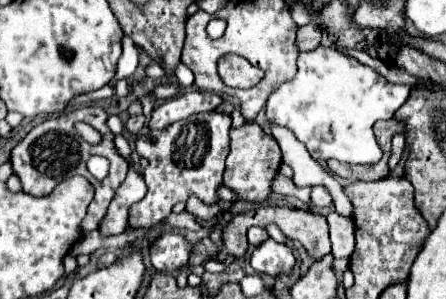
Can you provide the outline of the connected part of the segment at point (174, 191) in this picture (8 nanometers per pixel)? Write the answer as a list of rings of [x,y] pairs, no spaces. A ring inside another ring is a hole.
[[[214,110],[208,114],[194,114],[164,130],[150,130],[136,140],[136,152],[148,160],[144,170],[148,194],[132,204],[128,212],[130,228],[150,228],[162,222],[178,202],[186,202],[190,196],[200,198],[204,204],[216,204],[220,200],[216,190],[222,186],[224,162],[230,152],[230,122],[228,114]]]

